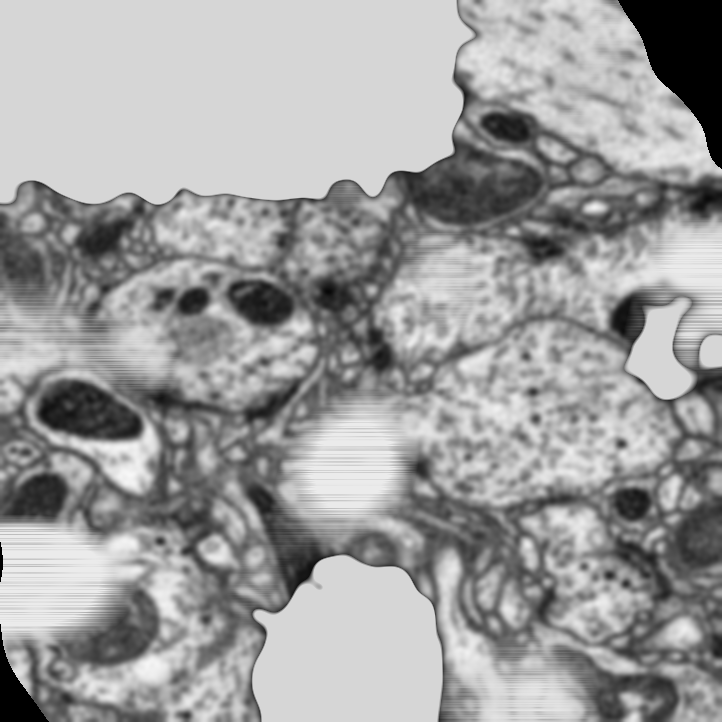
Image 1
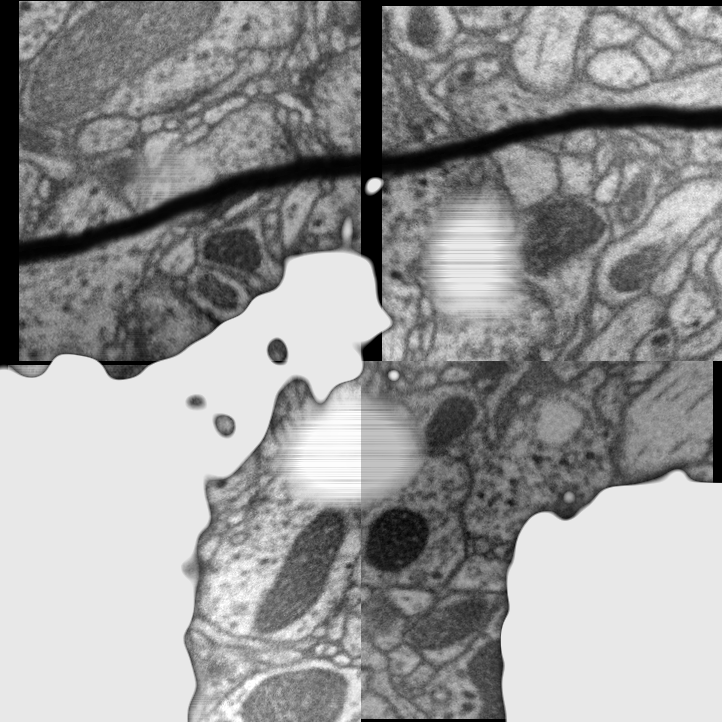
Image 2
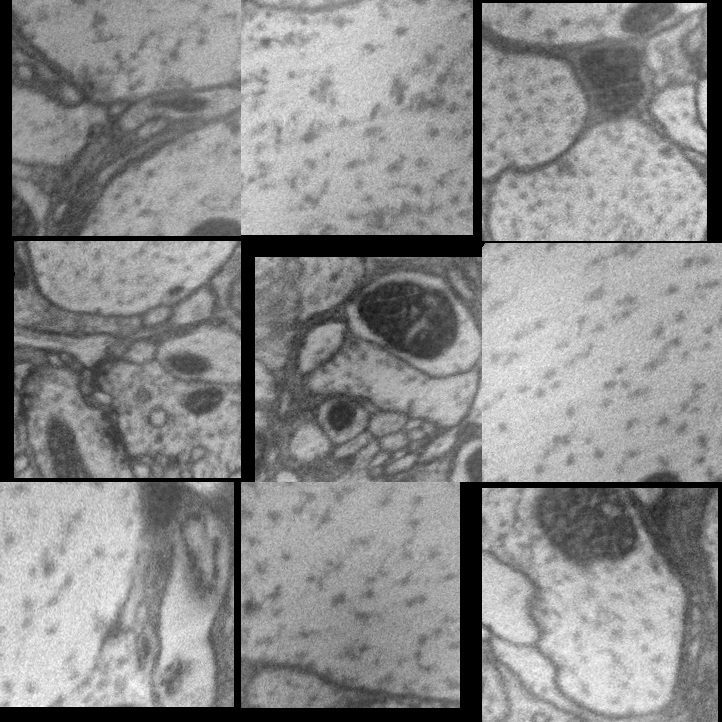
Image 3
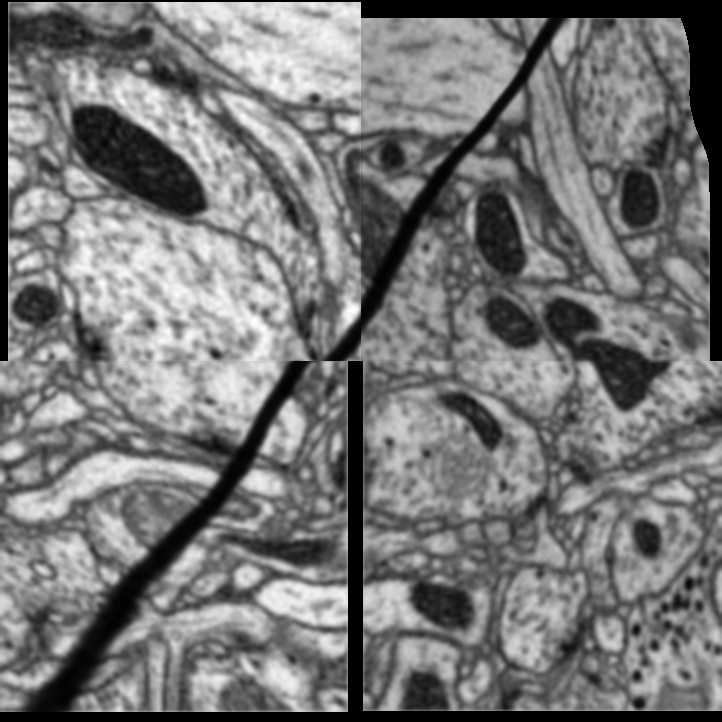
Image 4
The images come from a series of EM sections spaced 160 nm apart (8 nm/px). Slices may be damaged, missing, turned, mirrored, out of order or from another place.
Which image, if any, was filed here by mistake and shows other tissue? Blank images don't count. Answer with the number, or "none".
3

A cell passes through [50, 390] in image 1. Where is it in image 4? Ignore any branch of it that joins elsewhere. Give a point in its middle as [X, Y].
[382, 604]

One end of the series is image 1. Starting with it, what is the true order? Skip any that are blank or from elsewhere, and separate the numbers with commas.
1, 4, 2

